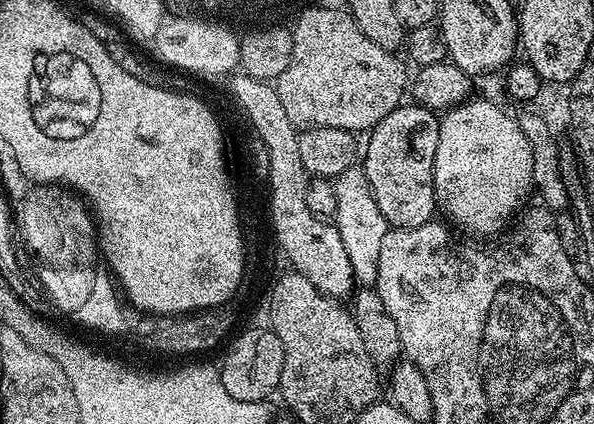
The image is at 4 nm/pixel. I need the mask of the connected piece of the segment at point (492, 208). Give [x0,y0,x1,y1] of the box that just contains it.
[432,99,534,239]

